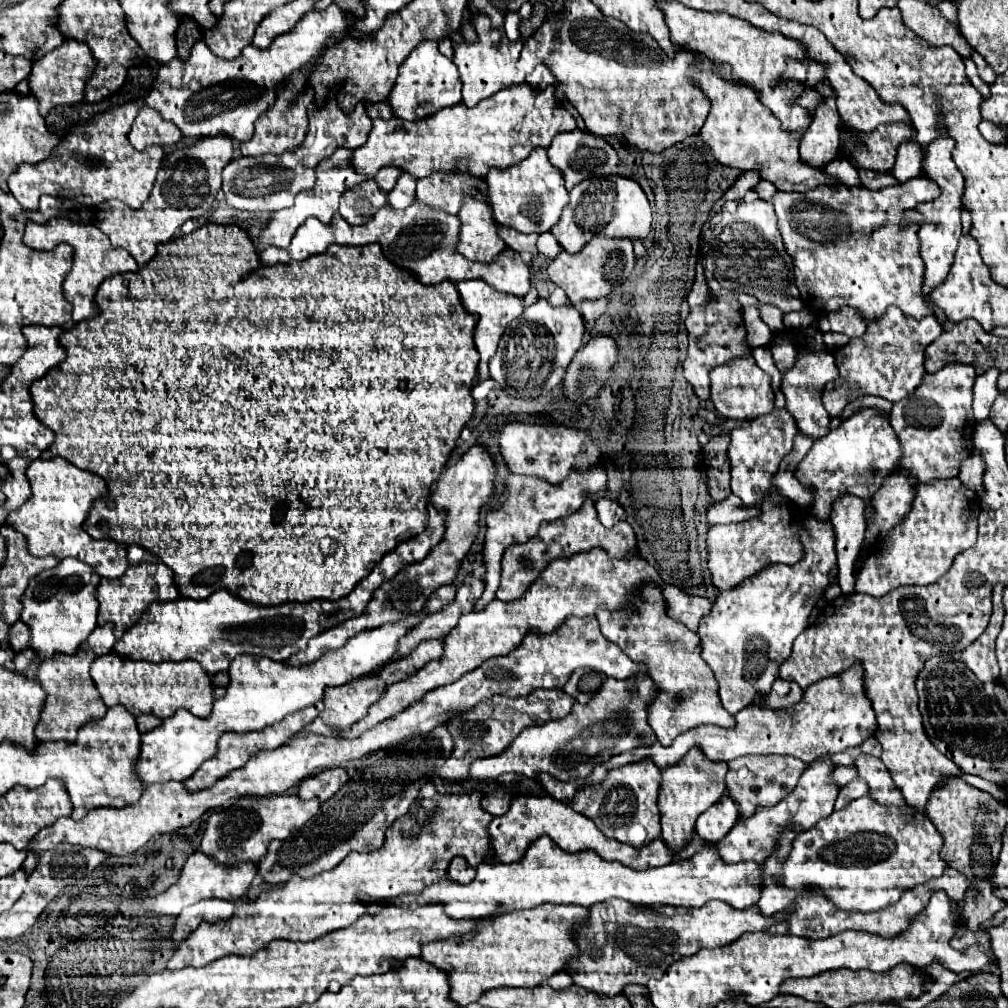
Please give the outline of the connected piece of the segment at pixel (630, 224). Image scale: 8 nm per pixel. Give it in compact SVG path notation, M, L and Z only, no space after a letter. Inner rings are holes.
M606 175L590 177L570 191L570 203L562 211L560 221L552 227L552 233L568 253L578 253L584 249L584 235L600 233L604 237L646 239L646 235L650 233L650 225L652 207L638 181L622 175Z

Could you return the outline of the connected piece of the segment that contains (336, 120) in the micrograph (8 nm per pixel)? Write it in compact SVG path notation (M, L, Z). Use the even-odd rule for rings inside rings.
M334 97L328 99L326 107L322 111L312 109L308 113L310 117L310 127L304 143L290 153L282 155L260 155L260 157L240 157L234 159L222 175L222 189L226 193L226 201L234 209L242 211L278 211L284 207L290 207L296 193L302 189L312 189L316 181L316 167L322 159L330 157L336 147L346 145L356 149L362 145L372 129L372 121L366 115L364 103L358 103L358 109L354 109L350 115L344 115Z

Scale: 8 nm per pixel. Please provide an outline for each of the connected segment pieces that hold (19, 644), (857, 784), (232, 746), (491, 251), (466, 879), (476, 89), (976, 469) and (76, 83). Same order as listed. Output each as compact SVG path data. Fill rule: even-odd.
M16 621L10 627L10 637L8 637L10 645L14 647L14 651L24 651L30 647L30 631L28 625L24 625L24 621Z
M854 779L850 781L848 785L844 785L838 793L838 799L836 799L836 807L834 809L844 809L850 801L858 799L858 797L864 797L868 793L868 785L860 779Z
M320 703L318 705L308 705L304 709L300 709L298 713L278 721L278 725L270 725L270 729L260 729L258 733L224 733L220 739L218 739L218 753L210 759L210 761L204 761L196 773L184 781L184 785L190 789L190 791L198 791L198 789L206 789L210 785L214 785L214 781L226 777L226 773L230 773L232 769L238 769L242 767L254 753L258 751L264 751L264 749L276 749L280 747L286 739L290 739L294 733L298 733L304 725L308 725L310 721L314 721L320 713Z
M466 199L458 217L462 221L458 253L466 259L490 263L506 247L506 243L496 235L492 209L488 203Z
M454 859L448 867L448 877L454 881L460 881L460 883L470 883L474 879L474 873L476 873L476 869L466 865L466 861L462 861L462 859Z
M470 15L470 21L478 31L476 45L464 45L462 39L452 39L452 41L454 41L456 51L460 51L460 53L454 53L454 63L458 65L458 71L460 71L462 101L466 105L476 105L478 101L498 93L504 87L524 83L524 77L516 69L516 61L518 61L518 55L520 55L520 49L522 49L522 41L510 43L504 35L504 29L502 27L492 29L490 19L486 15ZM498 43L500 43L500 51L496 49Z
M972 455L962 463L958 477L962 479L962 483L968 489L972 489L976 493L982 493L982 481L980 481L982 475L984 475L984 463L982 463L982 459L978 455Z
M66 39L52 53L44 55L40 61L34 61L32 73L30 73L30 93L38 97L40 113L48 115L50 109L56 105L82 103L84 87L86 87L86 81L92 71L94 71L94 57L90 53L90 47L82 45L82 41L74 41L74 39Z

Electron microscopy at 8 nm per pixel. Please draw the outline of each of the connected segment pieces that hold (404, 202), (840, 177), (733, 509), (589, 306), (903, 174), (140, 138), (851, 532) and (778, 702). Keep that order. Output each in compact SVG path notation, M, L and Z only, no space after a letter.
M402 173L402 177L396 181L396 187L388 193L388 203L394 209L406 209L414 201L414 185L416 177L412 173Z
M836 157L834 161L830 161L826 165L826 173L830 173L830 177L834 177L836 181L840 181L844 185L860 185L858 171L842 157Z
M728 495L724 501L712 503L706 507L706 521L708 525L720 525L720 523L738 523L752 517L752 511L742 505L740 497Z
M602 297L602 301L584 301L584 303L580 305L580 313L582 313L584 321L586 321L586 323L596 321L600 315L606 313L608 303L610 303L608 297Z
M917 142L902 143L897 150L898 156L892 175L901 183L917 177L921 173L922 150Z
M146 105L138 111L134 125L130 127L128 141L138 151L142 151L150 145L170 147L170 145L176 145L182 141L182 133L172 121L166 121L156 109L150 109Z
M844 495L834 501L830 521L836 531L836 557L838 557L838 585L842 593L854 593L854 561L858 559L864 525L864 501L854 495Z
M776 679L770 693L758 693L756 705L770 705L770 709L790 708L790 705L796 705L802 699L802 689L794 685L794 681L782 681Z

